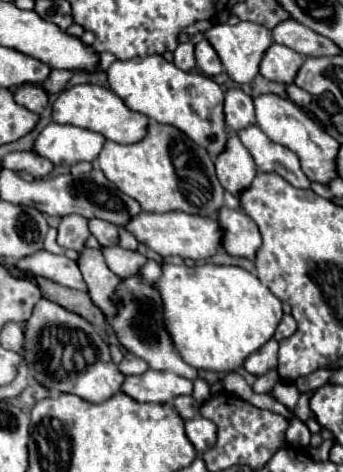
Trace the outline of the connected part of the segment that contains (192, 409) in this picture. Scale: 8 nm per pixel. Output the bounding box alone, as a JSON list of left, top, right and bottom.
[173,396,199,420]

